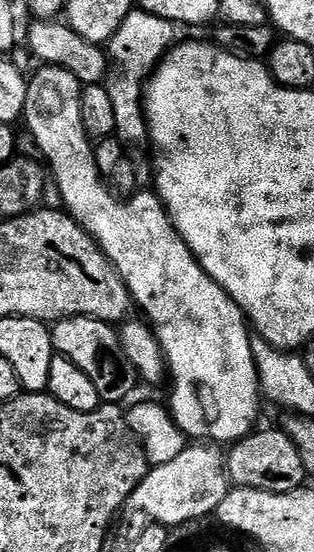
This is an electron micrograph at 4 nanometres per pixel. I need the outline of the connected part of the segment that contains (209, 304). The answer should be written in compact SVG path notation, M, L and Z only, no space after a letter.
M42 64L40 68L34 77L28 78L23 125L29 128L38 151L42 153L40 156L51 174L64 212L75 218L93 236L105 257L125 280L136 308L138 305L145 312L144 320L155 330L157 341L165 353L165 364L169 366L171 385L173 381L167 408L173 414L175 423L186 438L197 443L236 443L243 440L258 428L257 420L261 417L263 402L261 380L253 354L251 325L244 311L235 303L235 299L231 299L231 295L227 295L227 291L223 291L223 287L219 287L219 283L209 278L207 271L201 269L195 254L175 231L169 212L156 192L138 191L122 199L115 195L110 186L109 190L101 182L104 181L103 175L93 154L95 145L83 127L81 81L75 79L71 71L60 69L58 65Z

